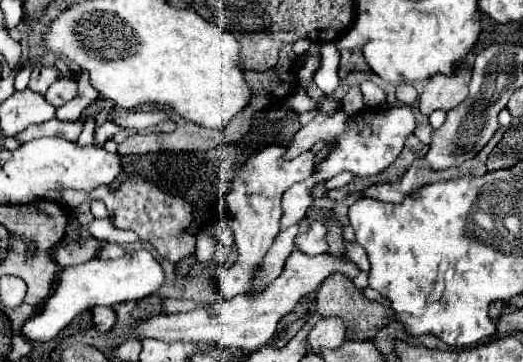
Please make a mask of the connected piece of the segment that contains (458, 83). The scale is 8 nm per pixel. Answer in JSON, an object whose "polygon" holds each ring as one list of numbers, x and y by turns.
{"polygon":[[468,63,458,67,452,77,444,77,444,75,430,77,420,95,420,105,418,105,420,113,430,115,436,109,442,109,442,111,454,109,466,99,468,85,470,85]]}

